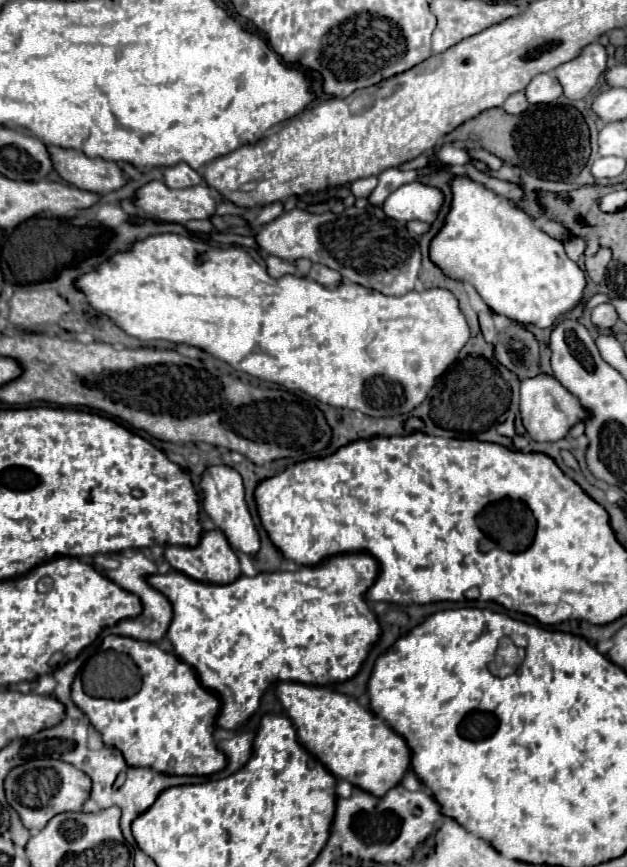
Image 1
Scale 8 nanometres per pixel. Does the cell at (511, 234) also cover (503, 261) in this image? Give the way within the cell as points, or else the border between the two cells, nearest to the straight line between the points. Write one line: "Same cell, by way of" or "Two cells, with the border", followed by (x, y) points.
Same cell, by way of (500, 252)

